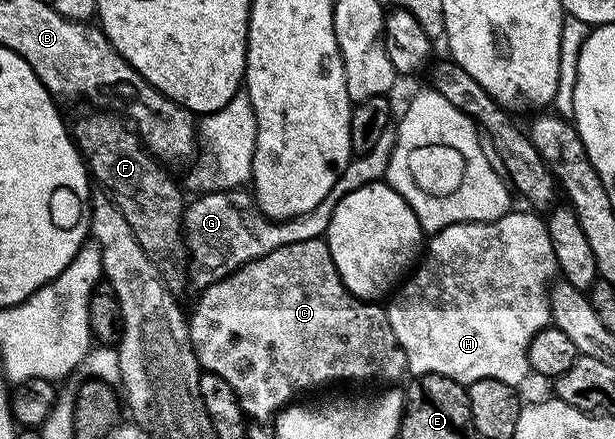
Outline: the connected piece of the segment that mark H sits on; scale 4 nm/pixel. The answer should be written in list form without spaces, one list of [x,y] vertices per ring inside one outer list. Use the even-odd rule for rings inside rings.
[[[535,212],[515,213],[503,214],[496,222],[455,222],[452,226],[446,226],[443,230],[430,235],[425,246],[425,253],[418,265],[414,267],[413,275],[415,274],[415,278],[408,277],[394,291],[390,301],[386,303],[385,309],[389,316],[389,324],[393,328],[393,336],[397,336],[401,348],[405,348],[407,368],[412,375],[440,374],[449,380],[464,384],[492,378],[516,388],[522,387],[522,382],[526,380],[527,374],[529,375],[531,370],[531,365],[527,359],[529,344],[533,340],[533,336],[537,336],[537,332],[541,332],[545,327],[552,325],[549,281],[547,282],[547,278],[552,277],[551,279],[554,279],[556,277],[559,265],[553,256],[553,244],[549,240],[546,221]]]

